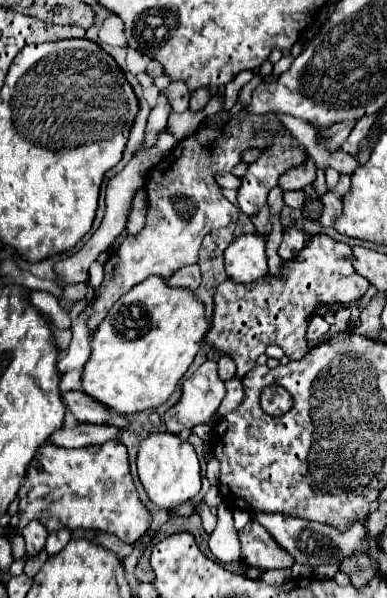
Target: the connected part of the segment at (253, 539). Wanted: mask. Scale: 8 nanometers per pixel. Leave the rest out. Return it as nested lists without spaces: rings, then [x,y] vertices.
[[[251,520],[243,530],[239,530],[241,540],[241,560],[247,566],[255,566],[261,570],[273,570],[273,568],[291,568],[293,560],[275,540],[271,540],[271,534],[265,532],[265,528]]]

